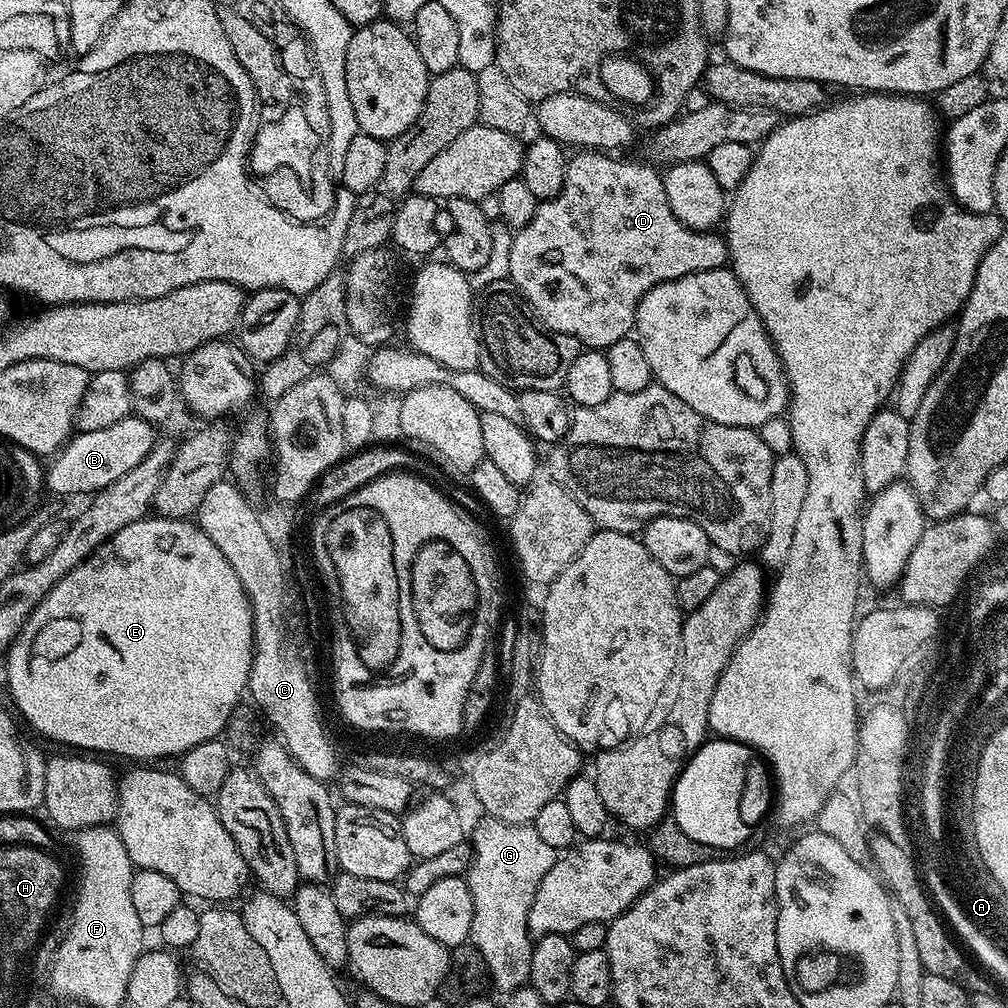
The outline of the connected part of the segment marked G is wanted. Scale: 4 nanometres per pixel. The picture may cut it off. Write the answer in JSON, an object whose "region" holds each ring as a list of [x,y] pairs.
{"region":[[[487,814],[481,817],[470,830],[473,857],[465,877],[470,886],[471,901],[474,902],[469,939],[483,957],[491,983],[494,982],[502,990],[501,993],[507,994],[523,987],[528,981],[533,945],[528,934],[529,910],[538,886],[555,864],[558,852],[539,837],[535,825],[506,823]]]}

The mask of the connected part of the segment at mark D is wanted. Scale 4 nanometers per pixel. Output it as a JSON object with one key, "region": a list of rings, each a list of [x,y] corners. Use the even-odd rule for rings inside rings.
{"region":[[[580,150],[575,153],[566,166],[566,182],[562,182],[562,190],[549,200],[541,200],[534,210],[534,218],[525,228],[519,229],[512,237],[510,246],[510,270],[509,277],[518,289],[521,296],[532,305],[532,311],[540,317],[540,321],[556,332],[572,336],[576,341],[588,350],[606,350],[614,342],[625,339],[636,327],[636,311],[638,302],[654,286],[662,282],[670,282],[682,278],[686,274],[705,272],[715,268],[725,267],[729,263],[728,243],[723,235],[709,230],[699,232],[674,218],[674,210],[670,210],[670,202],[666,202],[666,190],[664,189],[663,175],[655,172],[648,164],[635,164],[632,160],[619,160],[619,155],[609,154],[604,150]]]}

